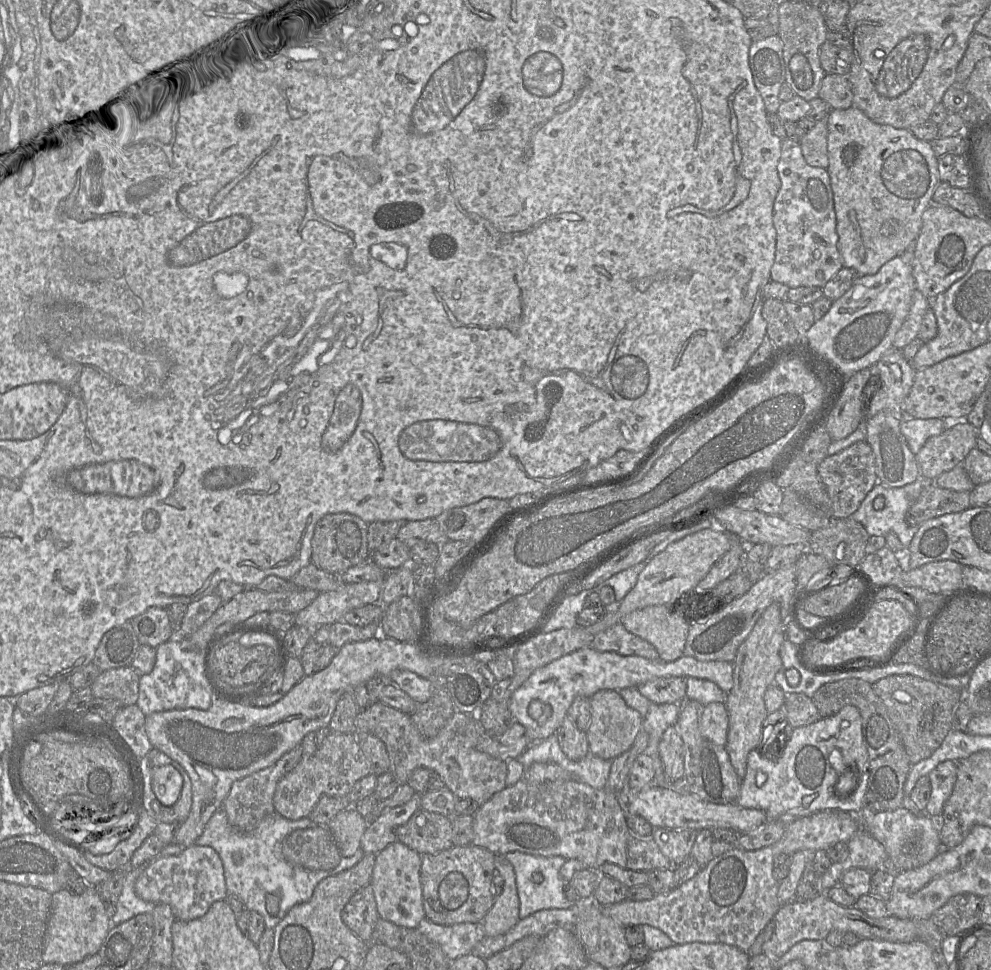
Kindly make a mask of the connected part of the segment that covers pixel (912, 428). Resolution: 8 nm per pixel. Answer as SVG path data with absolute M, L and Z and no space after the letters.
M902 412L900 416L900 431L909 449L916 455L929 438L944 431L944 421L941 418L913 418Z

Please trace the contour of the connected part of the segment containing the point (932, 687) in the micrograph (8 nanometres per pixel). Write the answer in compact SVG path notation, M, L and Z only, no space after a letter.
M890 675L872 684L898 732L912 765L930 757L952 729L952 716L961 692L950 686L912 675Z

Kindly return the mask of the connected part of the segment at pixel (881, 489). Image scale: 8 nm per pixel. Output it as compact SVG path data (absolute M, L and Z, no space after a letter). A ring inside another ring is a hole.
M918 477L913 483L902 487L886 487L877 481L859 508L850 517L861 523L870 536L885 536L888 532L894 532L903 546L908 548L919 527L909 526L905 521L905 516L910 505L921 494L925 486L924 479L924 477ZM878 496L883 496L885 500L885 506L881 510L875 510L873 507L873 501Z

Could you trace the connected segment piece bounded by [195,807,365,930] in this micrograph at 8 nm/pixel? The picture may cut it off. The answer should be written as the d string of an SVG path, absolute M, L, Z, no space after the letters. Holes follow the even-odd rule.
M222 807L210 818L195 844L209 846L218 853L223 863L229 895L235 895L241 899L250 911L255 911L264 918L266 928L274 930L293 906L311 899L320 881L352 868L365 855L363 850L359 849L352 857L342 857L338 866L332 870L310 871L301 867L293 867L282 854L282 842L293 831L313 826L318 825L315 825L308 817L292 821L274 812L266 816L254 830L244 834L229 824L226 811ZM234 852L242 854L242 863L234 863L232 859ZM270 898L274 898L279 904L277 916L270 915L267 910L267 902Z

